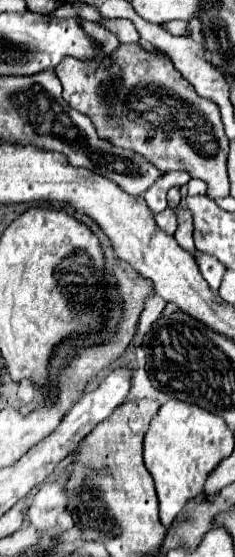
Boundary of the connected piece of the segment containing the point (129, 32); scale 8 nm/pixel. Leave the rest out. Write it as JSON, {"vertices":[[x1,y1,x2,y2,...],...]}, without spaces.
{"vertices":[[105,19,105,23,101,23,101,25,111,29,121,43,137,43,139,41,139,33,135,33,137,29,127,19]]}

